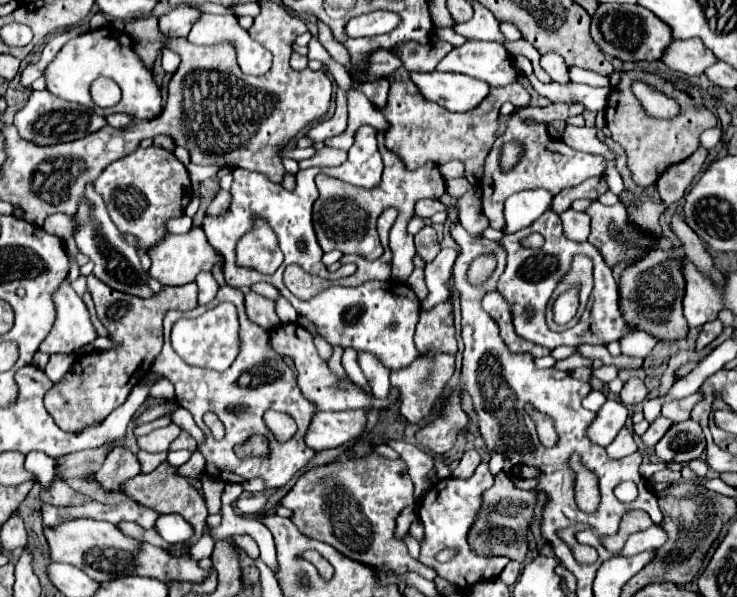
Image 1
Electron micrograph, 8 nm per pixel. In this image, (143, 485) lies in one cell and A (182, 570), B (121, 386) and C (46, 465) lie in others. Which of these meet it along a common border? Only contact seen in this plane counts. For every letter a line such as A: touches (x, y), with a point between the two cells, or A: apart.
A: touches (175, 555)
B: apart
C: apart

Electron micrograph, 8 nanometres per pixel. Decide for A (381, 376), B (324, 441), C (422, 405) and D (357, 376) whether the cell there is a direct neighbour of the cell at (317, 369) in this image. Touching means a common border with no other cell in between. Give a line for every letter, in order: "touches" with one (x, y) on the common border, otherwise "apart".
A: touches (384, 398)
B: touches (341, 410)
C: touches (397, 390)
D: touches (360, 386)

